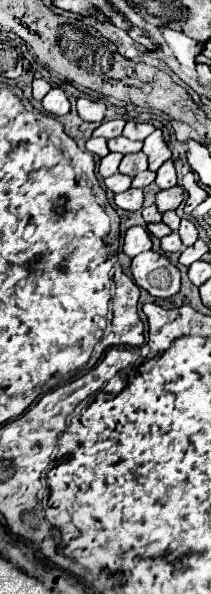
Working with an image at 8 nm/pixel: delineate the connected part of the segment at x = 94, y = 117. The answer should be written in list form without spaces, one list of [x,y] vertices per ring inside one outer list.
[[[78,98],[76,102],[76,110],[78,110],[78,116],[86,122],[102,122],[104,120],[104,112],[106,112],[106,106],[102,102],[94,102],[90,98]]]

